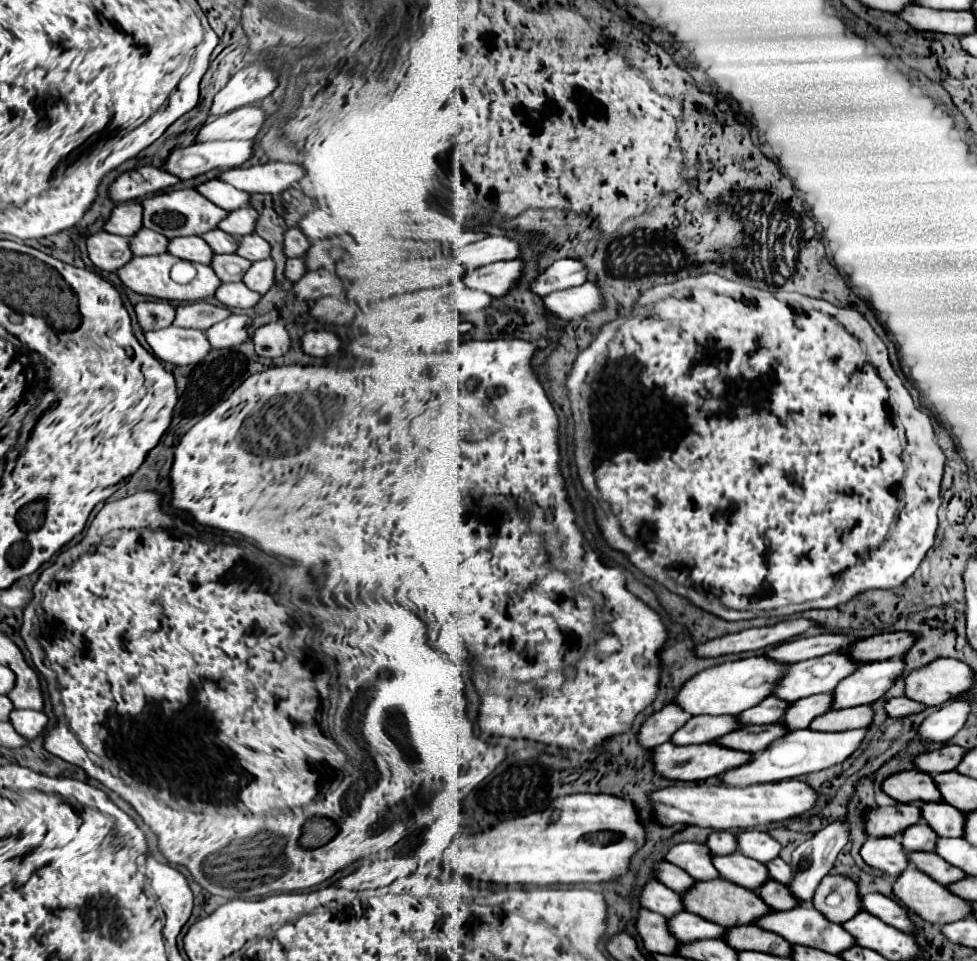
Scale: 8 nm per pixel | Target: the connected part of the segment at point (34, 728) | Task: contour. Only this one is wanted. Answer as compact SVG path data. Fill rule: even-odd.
M14 710L10 722L20 734L24 734L24 738L30 740L44 736L44 732L50 726L50 718L38 710Z

